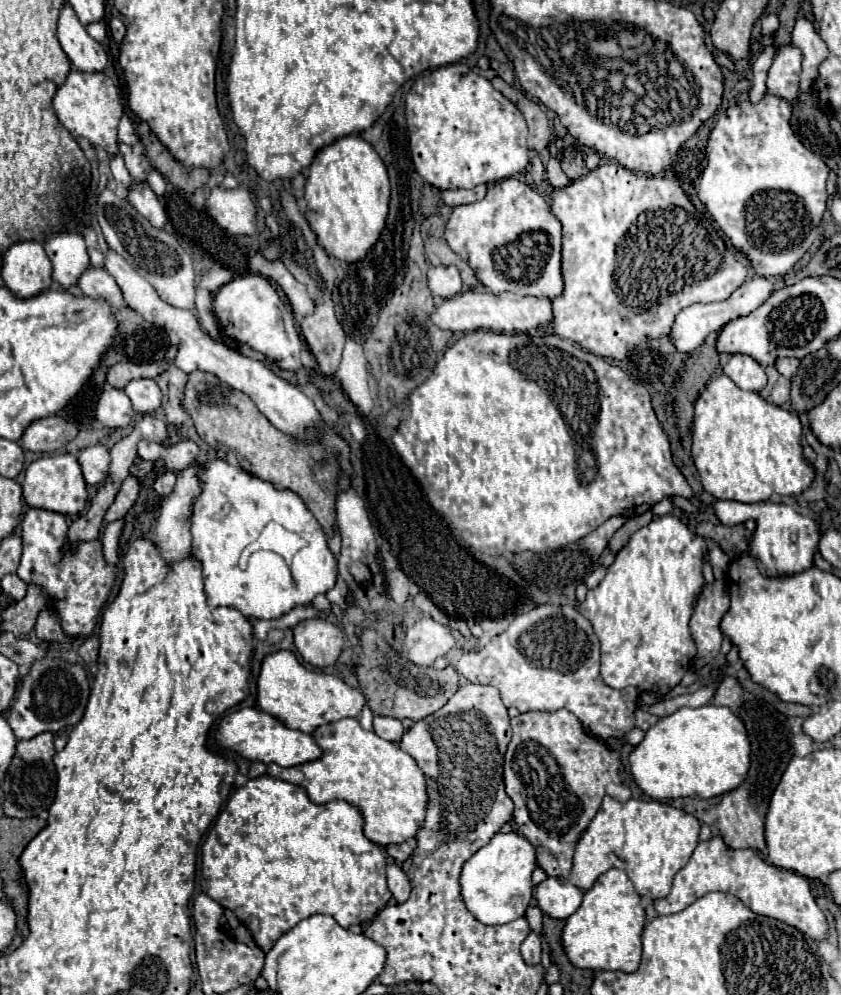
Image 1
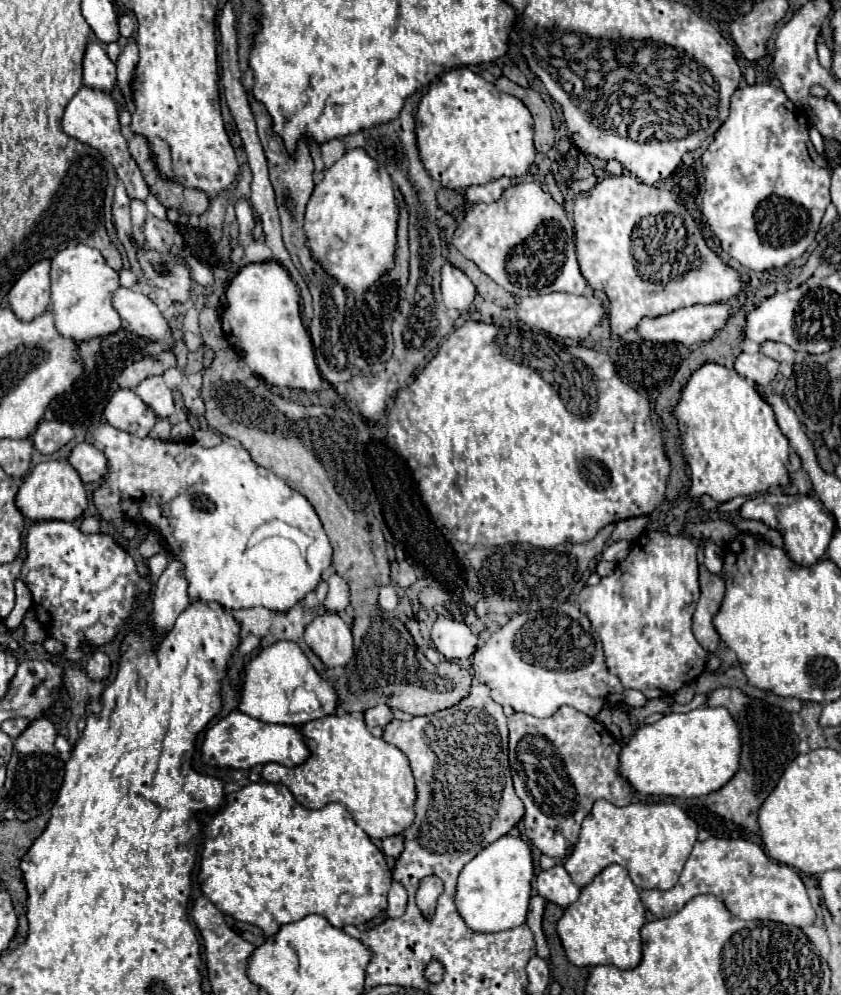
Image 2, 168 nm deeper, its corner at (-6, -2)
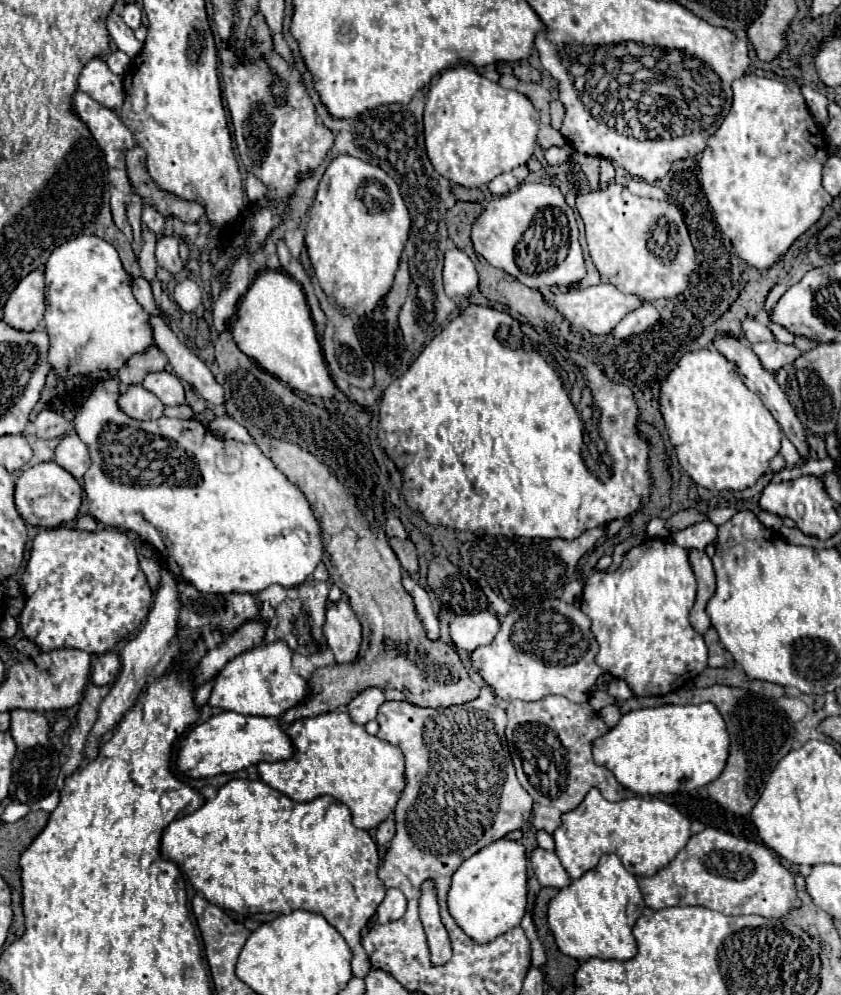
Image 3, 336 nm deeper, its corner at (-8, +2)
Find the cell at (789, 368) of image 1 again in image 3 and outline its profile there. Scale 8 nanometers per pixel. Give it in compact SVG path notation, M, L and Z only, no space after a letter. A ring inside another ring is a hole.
M745 320L743 322L743 332L745 332L745 336L747 336L747 340L751 344L753 342L773 342L775 340L773 332L765 324L761 324L757 320Z

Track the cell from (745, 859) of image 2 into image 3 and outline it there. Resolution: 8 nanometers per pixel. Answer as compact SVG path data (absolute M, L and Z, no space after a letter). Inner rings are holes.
M715 828L695 834L677 858L651 878L639 878L645 904L653 910L673 906L705 906L721 914L759 914L783 918L801 908L793 874L765 844L737 838Z

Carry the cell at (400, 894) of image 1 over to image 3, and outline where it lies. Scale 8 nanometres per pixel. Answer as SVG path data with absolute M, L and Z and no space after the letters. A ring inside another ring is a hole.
M389 888L385 900L377 908L377 922L387 924L387 922L393 922L393 920L399 920L405 914L405 908L407 908L405 894L397 888Z

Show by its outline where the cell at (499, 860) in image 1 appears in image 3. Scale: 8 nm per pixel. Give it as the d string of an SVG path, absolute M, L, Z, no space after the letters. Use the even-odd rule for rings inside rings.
M501 838L471 858L453 874L449 888L449 912L475 942L489 942L521 924L527 906L527 852L517 840Z

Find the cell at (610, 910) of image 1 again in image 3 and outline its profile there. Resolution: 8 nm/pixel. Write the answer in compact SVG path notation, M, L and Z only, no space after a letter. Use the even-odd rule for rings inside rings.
M605 854L599 864L559 890L549 904L549 928L559 950L575 960L631 960L637 954L633 926L643 914L645 902L637 878L627 872L615 854Z

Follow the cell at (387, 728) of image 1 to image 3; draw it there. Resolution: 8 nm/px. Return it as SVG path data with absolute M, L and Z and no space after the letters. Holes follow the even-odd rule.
M371 688L371 690L365 690L363 694L359 694L359 696L347 706L347 710L349 710L353 722L357 722L357 724L367 724L367 722L375 720L377 710L379 710L379 706L381 706L383 702L385 702L383 690Z

